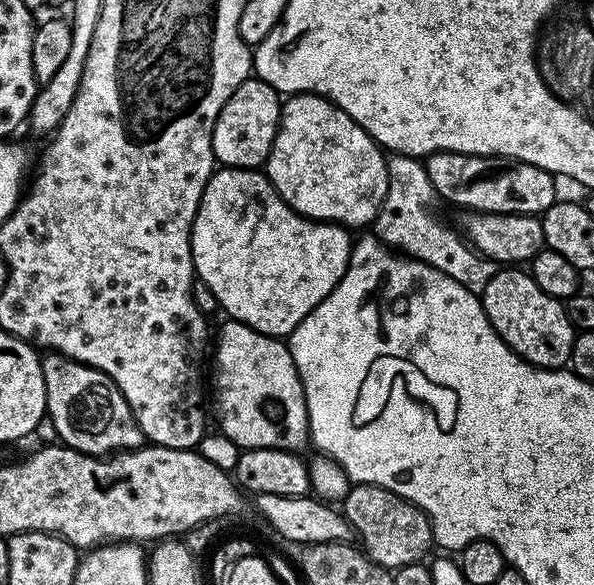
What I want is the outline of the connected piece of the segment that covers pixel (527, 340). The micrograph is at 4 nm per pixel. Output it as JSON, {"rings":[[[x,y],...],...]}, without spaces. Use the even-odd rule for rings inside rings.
{"rings":[[[504,267],[481,293],[483,309],[493,330],[518,356],[536,368],[562,369],[571,359],[577,329],[571,325],[564,301],[553,298],[533,282],[530,271]]]}

